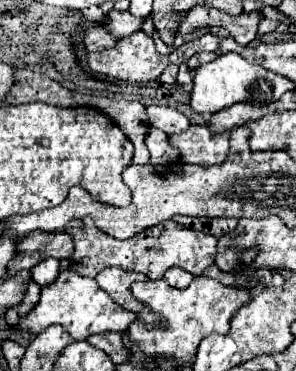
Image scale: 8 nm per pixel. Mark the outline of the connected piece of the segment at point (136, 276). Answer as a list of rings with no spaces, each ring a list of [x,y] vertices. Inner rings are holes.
[[[110,267],[110,269],[104,269],[96,275],[96,281],[98,285],[118,303],[122,305],[124,309],[130,309],[138,315],[138,319],[142,319],[146,325],[156,325],[160,319],[146,307],[146,305],[140,305],[132,293],[130,293],[130,285],[132,281],[144,281],[146,277],[142,273],[132,273],[132,271],[124,271],[120,267]]]

